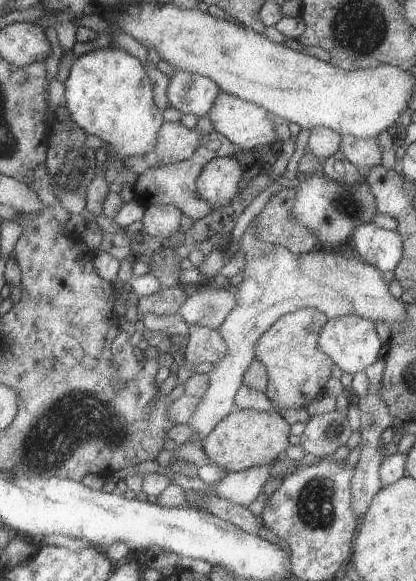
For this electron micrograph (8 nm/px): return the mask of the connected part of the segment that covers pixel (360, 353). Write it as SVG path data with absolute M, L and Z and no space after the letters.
M354 314L327 318L320 330L317 344L333 363L350 375L362 371L371 363L374 363L377 360L378 351L380 351L380 337L374 330L373 321Z

